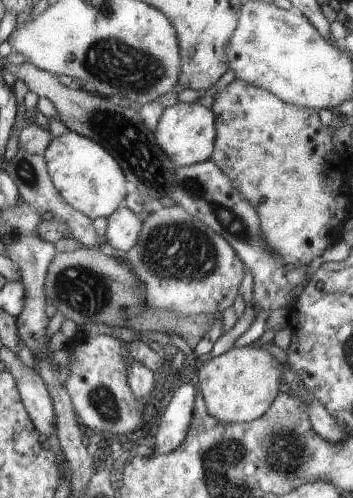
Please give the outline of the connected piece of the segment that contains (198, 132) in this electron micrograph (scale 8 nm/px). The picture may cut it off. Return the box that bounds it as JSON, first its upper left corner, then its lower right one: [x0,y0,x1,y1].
[155,102,218,168]

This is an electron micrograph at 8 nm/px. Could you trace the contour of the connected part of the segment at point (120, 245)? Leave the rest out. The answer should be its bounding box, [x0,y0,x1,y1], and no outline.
[104,209,142,256]

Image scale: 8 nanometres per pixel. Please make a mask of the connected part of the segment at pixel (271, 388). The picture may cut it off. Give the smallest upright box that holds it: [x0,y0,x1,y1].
[196,347,282,423]

